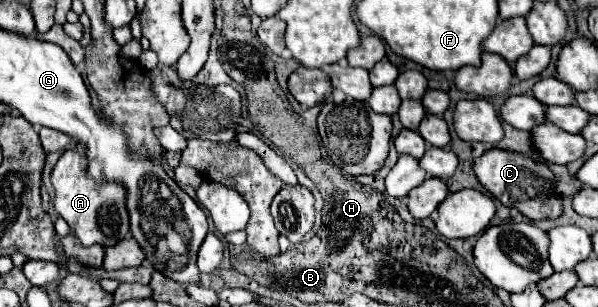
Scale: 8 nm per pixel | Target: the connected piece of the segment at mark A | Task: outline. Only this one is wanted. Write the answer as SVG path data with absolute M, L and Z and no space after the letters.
M83 143L65 149L65 153L59 157L51 173L51 183L55 187L55 211L69 223L71 233L77 235L83 245L89 247L101 243L103 247L109 247L127 237L129 233L127 189L117 181L95 181L87 175L87 147Z

